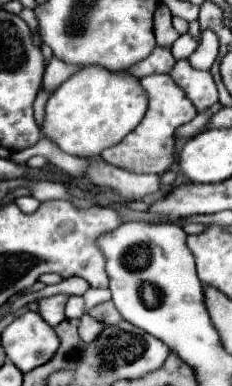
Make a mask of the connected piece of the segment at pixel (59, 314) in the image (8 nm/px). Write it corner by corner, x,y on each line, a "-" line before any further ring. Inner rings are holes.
59,294
59,296
51,296
51,298
41,298
41,300
37,300
37,304
39,304
39,314
43,316
43,320
45,320
47,324
57,326
61,320
65,320
63,310
65,310
67,298
69,298
69,296

